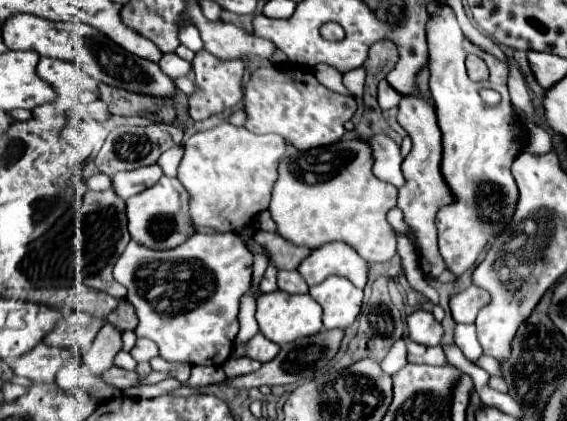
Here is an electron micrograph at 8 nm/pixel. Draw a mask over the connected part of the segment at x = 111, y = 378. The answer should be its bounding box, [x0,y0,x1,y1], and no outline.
[102,366,142,390]

